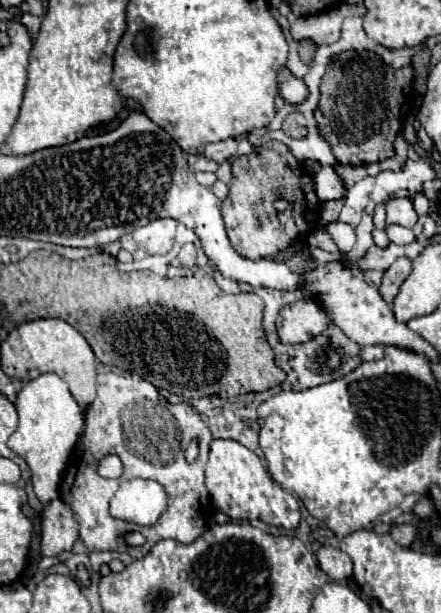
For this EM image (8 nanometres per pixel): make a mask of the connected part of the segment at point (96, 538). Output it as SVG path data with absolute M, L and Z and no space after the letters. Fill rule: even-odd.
M101 373L101 375L97 375L97 399L85 409L85 433L83 433L81 443L75 447L75 479L73 479L73 485L71 485L71 493L67 497L67 503L73 509L75 519L79 523L79 537L89 547L89 551L119 551L121 549L123 553L129 553L131 557L141 559L161 539L175 539L179 543L191 543L191 541L195 541L205 531L207 523L205 523L205 515L203 515L201 509L207 509L212 513L215 511L219 512L213 507L209 492L207 487L205 487L205 467L207 467L207 459L209 459L211 441L213 439L221 439L221 437L213 437L213 431L207 427L205 411L211 405L219 405L219 399L216 395L198 399L200 405L198 404L197 411L189 403L179 403L179 405L167 403L159 395L159 391L149 381L145 381L145 379L131 379L131 377L125 377L125 375L119 375L119 373ZM191 441L197 441L197 449L199 449L195 463L187 463L187 457L185 457L187 445ZM109 453L119 455L121 461L123 461L125 469L123 469L123 477L121 479L103 479L103 477L97 475L99 461L103 459L103 455L109 455ZM135 477L155 479L169 493L169 509L161 515L157 525L141 527L141 525L135 525L135 523L125 523L125 521L113 519L109 515L109 499L119 489L119 483L127 481L127 479L135 479ZM129 531L143 533L147 537L145 545L129 547L121 539L121 535L129 533Z

